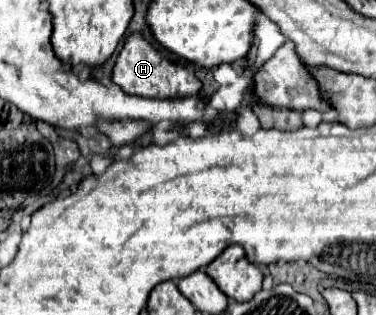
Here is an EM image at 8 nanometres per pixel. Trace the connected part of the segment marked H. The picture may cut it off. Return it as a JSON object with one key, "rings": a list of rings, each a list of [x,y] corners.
{"rings":[[[134,33],[126,39],[116,65],[112,73],[112,81],[128,95],[138,95],[138,97],[148,97],[148,99],[184,99],[184,97],[194,97],[200,93],[202,83],[192,75],[188,69],[184,69],[178,63],[168,61],[162,57],[142,35]]]}

